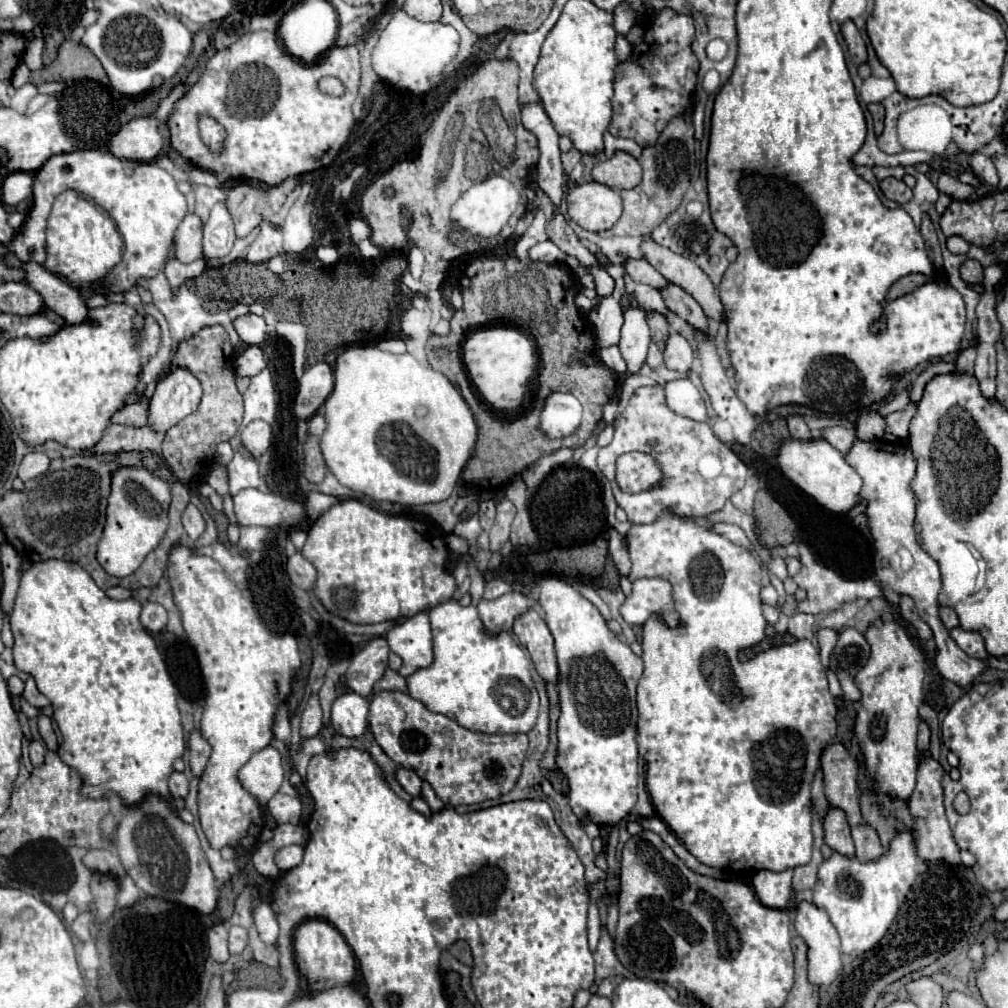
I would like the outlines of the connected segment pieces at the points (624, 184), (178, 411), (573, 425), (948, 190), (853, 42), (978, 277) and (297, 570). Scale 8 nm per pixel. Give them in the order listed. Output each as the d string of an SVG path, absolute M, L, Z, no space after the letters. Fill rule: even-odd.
M617 151L611 159L599 161L593 171L593 179L611 189L633 189L641 183L641 165L625 151Z
M179 367L169 373L155 389L149 407L147 427L165 433L183 417L193 413L201 401L201 385L187 369Z
M555 391L545 399L539 413L539 429L551 439L563 439L573 435L581 425L583 407L573 393Z
M947 173L939 175L937 189L939 189L941 193L949 195L951 199L959 199L959 201L965 201L965 199L969 199L969 197L973 197L973 193L975 193L975 189L973 189L971 185L967 185L967 183L961 183L961 181L953 179L953 177L951 177L951 175L947 175Z
M845 21L841 25L841 35L847 43L847 49L849 49L849 57L855 65L861 65L867 61L867 49L865 49L865 41L861 39L857 27L853 25L853 21Z
M965 259L965 263L961 265L961 279L965 283L971 283L971 285L977 285L983 281L983 267L979 261L975 259Z
M297 551L293 553L289 559L287 559L287 567L285 567L289 579L293 585L305 589L305 591L311 591L313 583L315 583L315 577L317 577L317 571L315 567Z

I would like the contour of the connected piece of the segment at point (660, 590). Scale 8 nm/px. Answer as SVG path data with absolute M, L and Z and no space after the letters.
M637 579L633 583L633 593L621 607L623 619L629 625L643 625L655 613L659 613L667 627L677 627L681 623L673 609L671 583L663 579Z

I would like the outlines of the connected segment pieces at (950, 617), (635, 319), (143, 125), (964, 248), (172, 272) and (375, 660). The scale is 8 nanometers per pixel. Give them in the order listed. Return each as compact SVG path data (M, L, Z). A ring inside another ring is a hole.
M939 607L939 617L941 617L941 621L943 621L943 625L945 625L947 629L959 627L959 617L957 617L957 613L955 613L953 609L949 609L949 607Z
M627 309L623 315L625 323L621 329L619 349L627 363L627 375L635 375L647 359L651 335L643 309Z
M155 115L139 117L125 123L109 141L109 151L119 159L151 161L161 151L161 133Z
M955 235L955 237L947 239L947 249L951 253L955 253L955 255L965 255L969 251L969 243L965 239L961 239L961 237Z
M169 257L167 265L165 265L165 275L169 279L169 283L173 287L185 283L187 279L193 279L197 275L201 275L201 271L205 269L205 261L199 259L199 261L193 261L191 265L183 265L181 261L177 261L177 257Z
M385 637L371 639L351 659L351 665L345 673L347 685L355 693L361 693L363 697L369 697L371 691L373 691L373 685L383 677L383 673L387 669L387 655L389 655L389 645L387 645Z

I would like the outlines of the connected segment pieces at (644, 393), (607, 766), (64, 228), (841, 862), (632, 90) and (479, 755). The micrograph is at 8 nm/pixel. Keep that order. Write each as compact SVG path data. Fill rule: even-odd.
M661 385L639 387L631 395L623 413L615 419L613 429L613 441L599 451L597 463L613 487L617 505L627 511L631 523L651 523L665 511L671 511L679 517L709 515L713 511L719 511L725 501L745 485L749 473L745 463L715 437L709 423L697 423L667 409ZM631 451L647 453L659 461L659 467L663 469L661 485L635 495L623 493L619 489L615 481L615 459Z
M545 577L537 583L537 599L545 613L545 621L555 637L559 663L559 701L561 715L557 721L557 767L569 781L569 805L583 821L587 815L597 825L617 825L637 803L637 705L635 685L643 673L643 661L627 643L621 643L609 631L599 609L587 601L567 579Z
M65 191L55 199L51 215L47 219L45 241L47 259L43 263L43 269L65 279L79 293L83 293L87 287L95 283L101 283L107 277L107 273L121 261L123 255L123 239L113 219L91 199L79 195L77 191Z
M909 831L897 835L891 841L889 851L873 863L859 863L857 859L847 859L839 853L833 853L827 861L823 861L823 865L819 867L817 885L813 887L813 905L819 905L819 909L827 909L829 921L841 937L841 953L865 953L883 939L915 877L917 849Z
M663 9L653 27L647 31L647 41L635 47L635 53L629 61L617 65L615 75L615 95L613 119L609 131L617 137L627 137L637 141L641 147L649 147L657 141L665 125L681 115L689 105L689 95L697 85L697 57L691 51L691 41L695 37L693 19L679 15L671 9Z
M379 693L371 697L369 725L381 749L401 767L429 781L437 797L451 807L497 799L513 789L527 753L527 735L473 733L457 721L431 713L407 693Z

